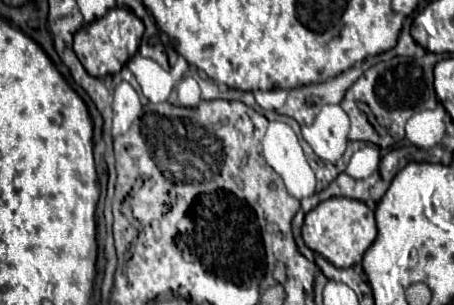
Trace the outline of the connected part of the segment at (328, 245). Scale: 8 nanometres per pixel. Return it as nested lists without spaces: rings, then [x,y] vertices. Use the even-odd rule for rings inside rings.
[[[342,196],[328,198],[320,202],[312,212],[308,212],[308,216],[304,218],[302,236],[310,250],[320,252],[328,262],[332,262],[338,268],[350,268],[362,262],[364,252],[376,240],[374,212],[360,200]]]

